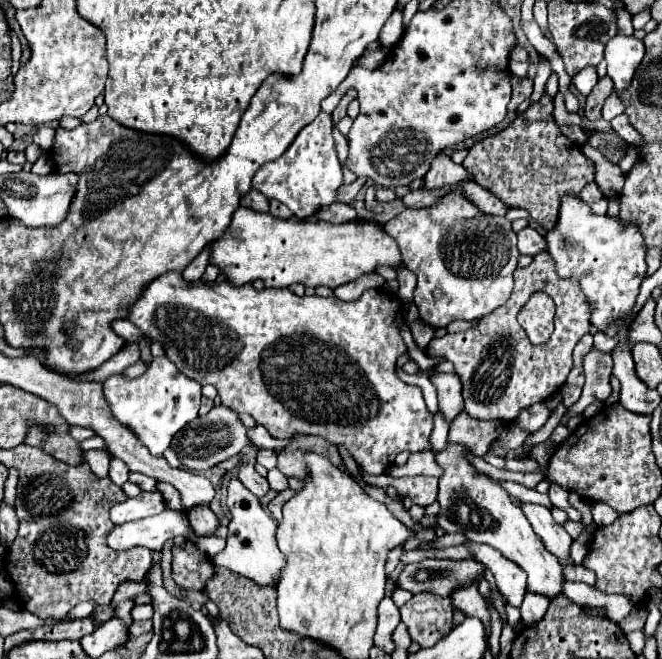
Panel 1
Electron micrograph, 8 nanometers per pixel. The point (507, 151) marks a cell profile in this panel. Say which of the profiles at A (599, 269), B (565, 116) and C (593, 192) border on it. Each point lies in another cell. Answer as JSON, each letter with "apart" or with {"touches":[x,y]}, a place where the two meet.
{"A":{"touches":[559,209]},"B":{"touches":[552,115]},"C":{"touches":[585,186]}}

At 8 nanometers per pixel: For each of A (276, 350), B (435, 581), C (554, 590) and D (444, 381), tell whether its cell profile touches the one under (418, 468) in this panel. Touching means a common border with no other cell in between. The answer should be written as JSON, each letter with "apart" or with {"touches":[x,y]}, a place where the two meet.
{"A":{"touches":[421,450]},"B":"apart","C":{"touches":[438,464]},"D":"apart"}

